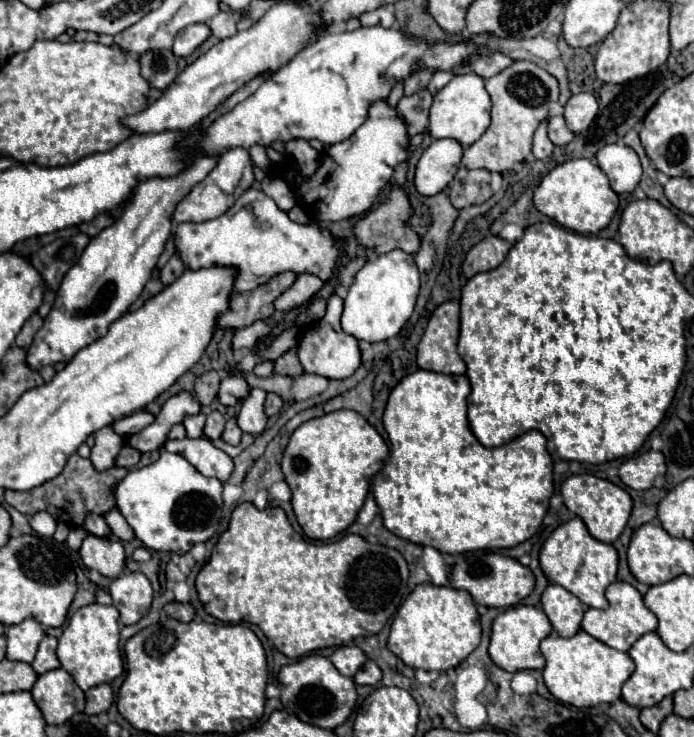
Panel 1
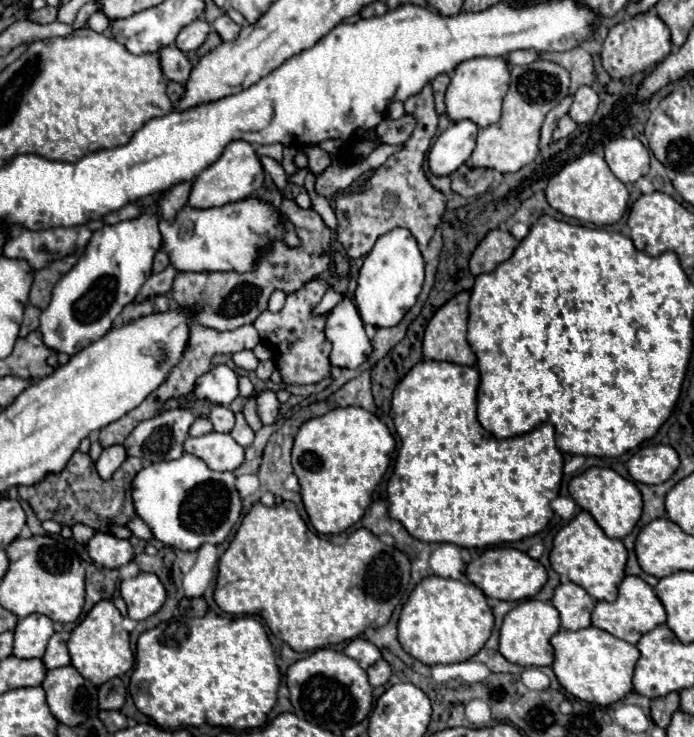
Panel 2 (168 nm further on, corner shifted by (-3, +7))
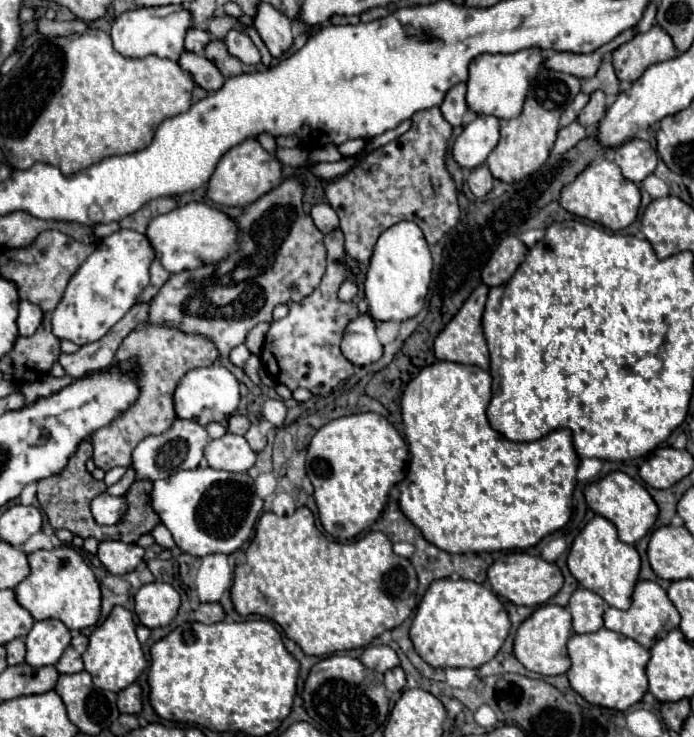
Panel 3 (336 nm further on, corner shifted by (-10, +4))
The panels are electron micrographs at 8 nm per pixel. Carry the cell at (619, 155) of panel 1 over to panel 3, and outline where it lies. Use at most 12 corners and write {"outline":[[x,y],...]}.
{"outline":[[645,140],[615,150],[623,176],[641,184],[657,166]]}

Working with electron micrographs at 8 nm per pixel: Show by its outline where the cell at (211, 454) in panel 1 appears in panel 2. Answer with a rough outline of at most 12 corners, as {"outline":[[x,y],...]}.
{"outline":[[228,433],[188,437],[184,451],[234,471],[244,449]]}

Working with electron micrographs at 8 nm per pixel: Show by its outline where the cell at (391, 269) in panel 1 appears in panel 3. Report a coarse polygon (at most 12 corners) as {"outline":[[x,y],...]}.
{"outline":[[415,222],[387,228],[365,298],[375,320],[423,308],[431,252]]}

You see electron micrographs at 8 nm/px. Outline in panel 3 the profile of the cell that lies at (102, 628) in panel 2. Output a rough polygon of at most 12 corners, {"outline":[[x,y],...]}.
{"outline":[[115,606],[83,654],[97,688],[121,692],[147,666],[133,614]]}

